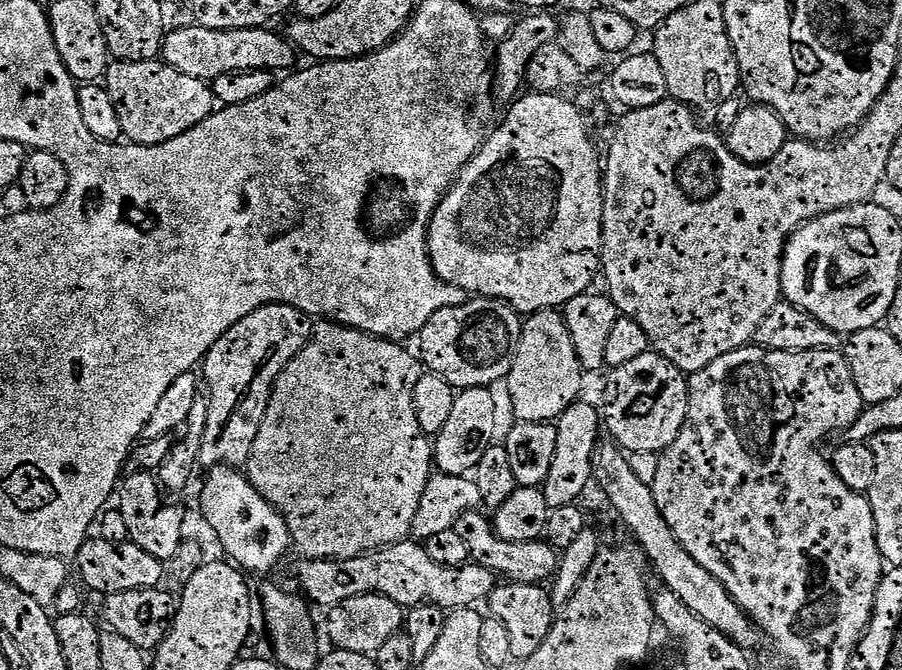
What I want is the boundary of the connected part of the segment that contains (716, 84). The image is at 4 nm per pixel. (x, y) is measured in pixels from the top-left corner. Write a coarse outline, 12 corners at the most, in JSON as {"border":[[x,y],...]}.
{"border":[[689,2],[655,29],[679,105],[708,108],[741,87],[723,3]]}

